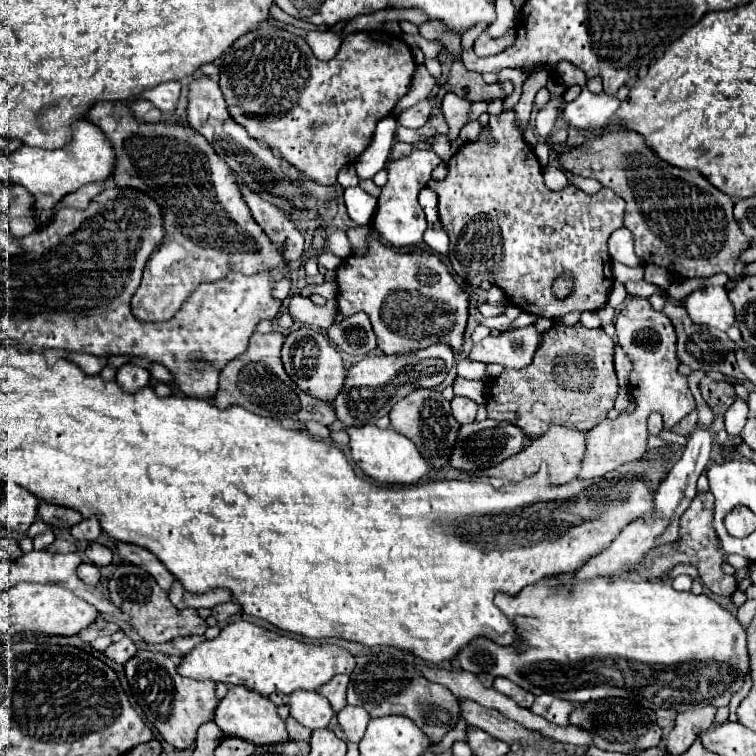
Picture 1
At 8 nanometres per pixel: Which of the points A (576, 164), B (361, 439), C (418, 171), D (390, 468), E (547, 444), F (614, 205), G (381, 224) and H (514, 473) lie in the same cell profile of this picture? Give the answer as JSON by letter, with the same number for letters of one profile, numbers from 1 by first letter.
{"A":1,"B":2,"C":3,"D":2,"E":4,"F":5,"G":3,"H":4}

